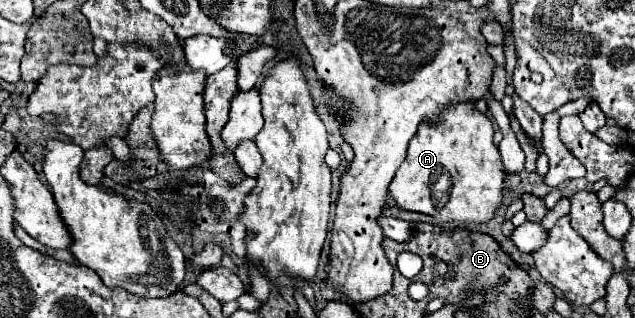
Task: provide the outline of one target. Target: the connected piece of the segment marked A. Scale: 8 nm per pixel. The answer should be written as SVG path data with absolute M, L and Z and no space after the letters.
M463 102L459 106L449 106L439 126L419 126L415 138L411 138L409 142L407 156L391 182L391 196L403 210L433 216L437 224L489 222L495 216L497 208L503 204L503 180L505 168L501 162L501 154L493 144L491 120L485 114L477 112L471 102Z

